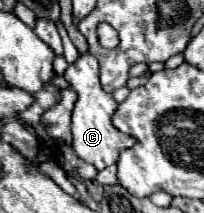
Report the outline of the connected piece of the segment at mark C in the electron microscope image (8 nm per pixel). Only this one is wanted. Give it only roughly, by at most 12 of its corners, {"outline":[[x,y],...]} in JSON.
{"outline":[[90,53],[64,79],[78,99],[72,149],[98,171],[136,141],[110,123],[118,103]]}

